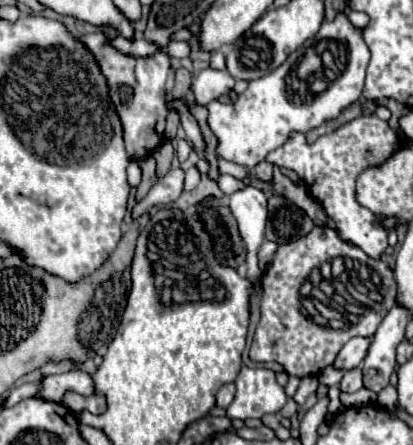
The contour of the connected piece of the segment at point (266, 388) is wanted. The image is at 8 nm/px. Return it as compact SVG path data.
M244 365L234 385L234 401L226 407L228 419L260 419L266 413L278 413L288 399L270 369Z

